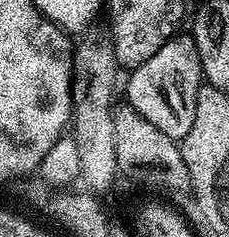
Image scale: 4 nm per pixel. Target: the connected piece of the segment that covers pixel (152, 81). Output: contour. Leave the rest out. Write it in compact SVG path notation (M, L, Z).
M176 33L175 37L161 44L161 48L157 48L157 52L153 52L145 64L134 67L130 74L126 105L145 116L145 120L149 120L153 128L165 132L165 136L182 140L189 128L193 128L197 92L203 78L203 68L199 65L197 48L190 33Z

